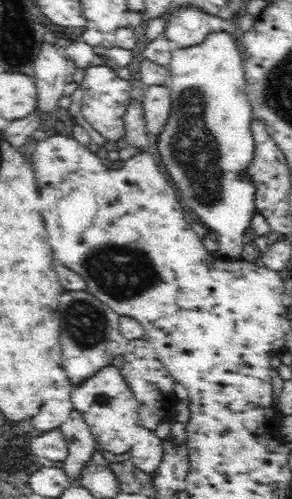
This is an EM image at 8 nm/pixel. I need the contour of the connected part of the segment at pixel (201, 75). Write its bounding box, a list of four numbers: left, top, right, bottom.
[157,31,258,260]

